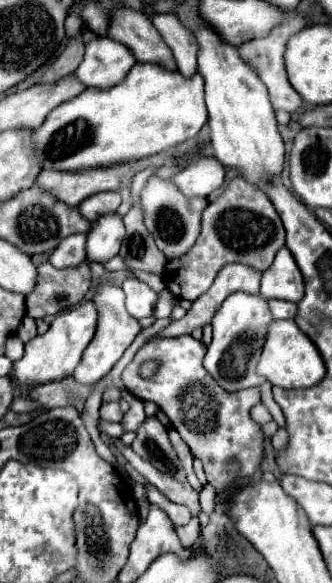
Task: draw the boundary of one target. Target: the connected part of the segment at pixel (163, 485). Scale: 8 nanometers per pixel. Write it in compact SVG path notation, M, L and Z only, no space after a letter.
M110 438L114 442L114 446L122 452L122 456L128 460L128 464L140 472L152 486L156 486L168 500L176 502L176 504L186 504L194 514L200 510L198 504L198 492L192 490L190 484L180 484L176 480L172 480L172 476L164 476L162 472L158 472L156 468L152 468L152 464L148 464L146 460L142 460L130 446L126 446L120 438Z

